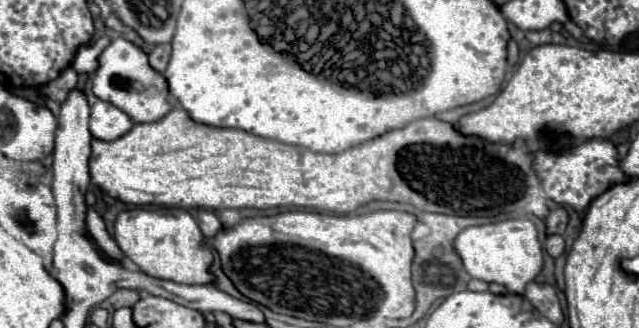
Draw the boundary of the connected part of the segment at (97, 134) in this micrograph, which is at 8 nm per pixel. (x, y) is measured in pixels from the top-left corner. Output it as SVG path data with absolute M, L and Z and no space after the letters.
M97 100L91 108L91 118L89 118L89 130L93 134L93 138L97 140L115 140L121 138L123 134L127 134L127 130L131 130L133 120L119 110L117 106Z

